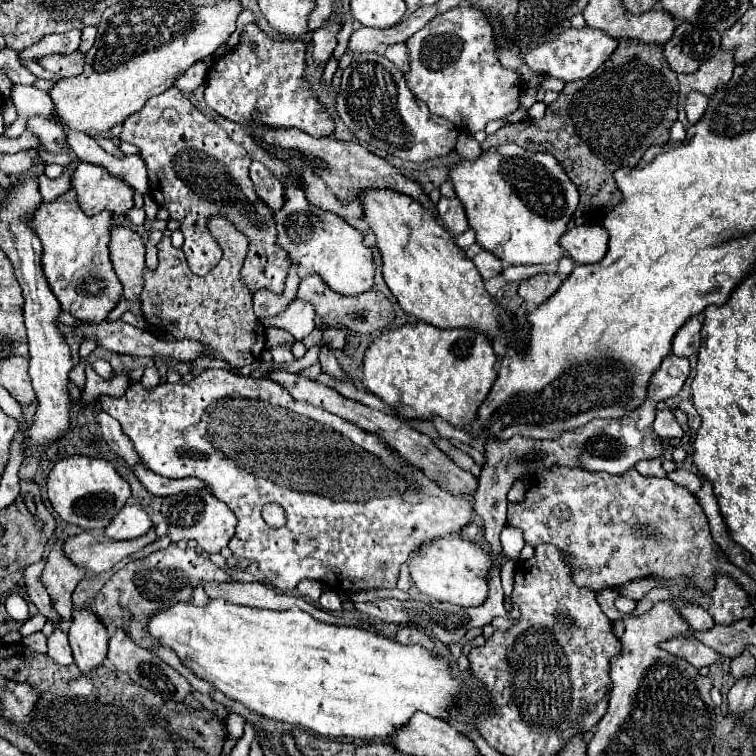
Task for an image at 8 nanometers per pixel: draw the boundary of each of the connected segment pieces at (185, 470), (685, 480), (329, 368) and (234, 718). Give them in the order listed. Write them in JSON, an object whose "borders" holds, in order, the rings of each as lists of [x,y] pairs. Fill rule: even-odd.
{"borders":[[[[205,370],[201,372],[197,378],[193,378],[191,382],[183,384],[159,384],[153,390],[145,390],[141,386],[141,382],[133,382],[127,392],[121,398],[113,398],[113,396],[99,396],[101,402],[101,410],[109,412],[123,428],[123,432],[131,438],[135,450],[139,452],[143,464],[165,476],[165,478],[187,478],[187,476],[197,476],[201,478],[207,488],[219,498],[223,500],[237,516],[239,524],[237,524],[237,532],[229,542],[229,550],[235,556],[247,558],[247,560],[257,560],[259,570],[263,572],[263,576],[281,592],[293,592],[293,588],[301,582],[301,578],[311,578],[311,580],[319,580],[323,586],[327,586],[329,590],[337,592],[337,594],[355,594],[359,590],[371,590],[371,588],[395,588],[397,578],[399,578],[399,566],[403,562],[407,562],[413,552],[427,540],[433,538],[441,538],[441,536],[449,536],[461,530],[461,526],[469,524],[475,516],[473,512],[473,498],[471,496],[453,496],[445,490],[441,490],[435,482],[431,482],[425,474],[421,474],[417,468],[413,466],[401,466],[401,458],[393,454],[393,450],[389,446],[383,444],[383,440],[377,438],[377,434],[365,432],[359,426],[323,410],[317,408],[313,404],[307,402],[297,402],[293,400],[285,388],[281,388],[277,382],[267,380],[267,378],[249,378],[249,376],[235,376],[227,370]],[[267,502],[277,502],[279,506],[283,506],[283,510],[287,512],[287,524],[283,528],[269,528],[265,524],[265,520],[261,518],[261,508]],[[385,562],[385,570],[379,568],[379,564]]],[[[681,468],[669,472],[667,478],[673,480],[675,484],[679,484],[679,486],[685,486],[685,488],[687,488],[689,492],[693,492],[693,494],[697,494],[697,488],[701,488],[701,484],[703,484],[701,476],[693,474],[693,472],[689,472],[689,470],[681,470]]],[[[323,344],[319,346],[319,362],[323,366],[323,372],[327,372],[327,374],[331,374],[331,376],[335,376],[339,380],[349,380],[347,374],[341,370],[335,354],[327,346],[323,346]]],[[[228,709],[228,719],[226,722],[226,728],[228,736],[235,740],[239,740],[244,733],[245,719]]]]}

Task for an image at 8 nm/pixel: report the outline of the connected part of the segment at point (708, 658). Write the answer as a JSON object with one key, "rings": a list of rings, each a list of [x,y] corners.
{"rings":[[[671,638],[671,642],[661,642],[661,646],[663,650],[687,660],[695,668],[711,666],[713,662],[719,660],[719,654],[713,648],[701,644],[695,638]]]}

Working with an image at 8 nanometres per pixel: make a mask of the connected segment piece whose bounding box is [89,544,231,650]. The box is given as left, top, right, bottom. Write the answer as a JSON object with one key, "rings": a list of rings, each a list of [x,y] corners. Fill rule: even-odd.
{"rings":[[[171,544],[169,548],[149,554],[147,558],[131,560],[117,570],[103,590],[89,602],[89,608],[101,618],[101,622],[105,622],[109,630],[123,626],[135,644],[155,650],[159,642],[149,638],[149,632],[145,630],[145,618],[149,618],[149,614],[157,614],[157,610],[165,610],[165,606],[173,606],[173,602],[191,602],[193,590],[211,580],[229,582],[231,576],[223,568],[215,566],[207,556],[197,554],[193,548],[181,550],[179,546]]]}

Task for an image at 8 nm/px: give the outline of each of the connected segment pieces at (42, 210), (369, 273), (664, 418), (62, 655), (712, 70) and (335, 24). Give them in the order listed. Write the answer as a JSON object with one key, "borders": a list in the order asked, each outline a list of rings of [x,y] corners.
{"borders":[[[[73,190],[63,192],[53,202],[43,202],[33,218],[33,230],[41,238],[41,244],[43,244],[45,278],[47,278],[53,294],[61,302],[61,308],[75,318],[81,318],[87,322],[103,322],[121,298],[123,286],[121,286],[121,282],[113,270],[113,264],[109,260],[109,234],[111,234],[113,224],[115,224],[115,220],[113,220],[113,214],[109,214],[109,212],[87,216],[79,208],[77,194],[73,194]]],[[[285,176],[285,180],[285,202],[279,212],[273,212],[273,218],[277,226],[277,244],[289,254],[289,262],[307,268],[311,274],[319,274],[335,292],[345,296],[367,292],[373,286],[375,264],[371,248],[363,244],[363,234],[337,214],[311,206],[297,176]]],[[[671,410],[657,412],[657,418],[653,422],[653,430],[659,434],[661,440],[665,440],[665,438],[681,438],[683,436],[683,430],[681,430],[681,426],[679,426],[679,422],[673,416]]],[[[55,628],[51,636],[47,636],[47,646],[49,646],[49,656],[57,662],[57,664],[71,664],[73,662],[73,654],[71,654],[71,646],[67,642],[67,632],[61,628]]],[[[717,52],[713,58],[709,58],[709,62],[701,64],[695,74],[679,74],[681,96],[687,96],[691,90],[713,94],[717,88],[725,86],[731,80],[733,68],[733,52]]],[[[331,20],[331,22],[329,22],[327,26],[323,26],[321,30],[315,30],[315,34],[313,34],[313,46],[315,46],[315,50],[313,50],[313,60],[315,60],[315,64],[325,66],[327,60],[331,58],[335,46],[337,46],[335,34],[337,34],[339,26],[341,26],[341,20]]]]}

